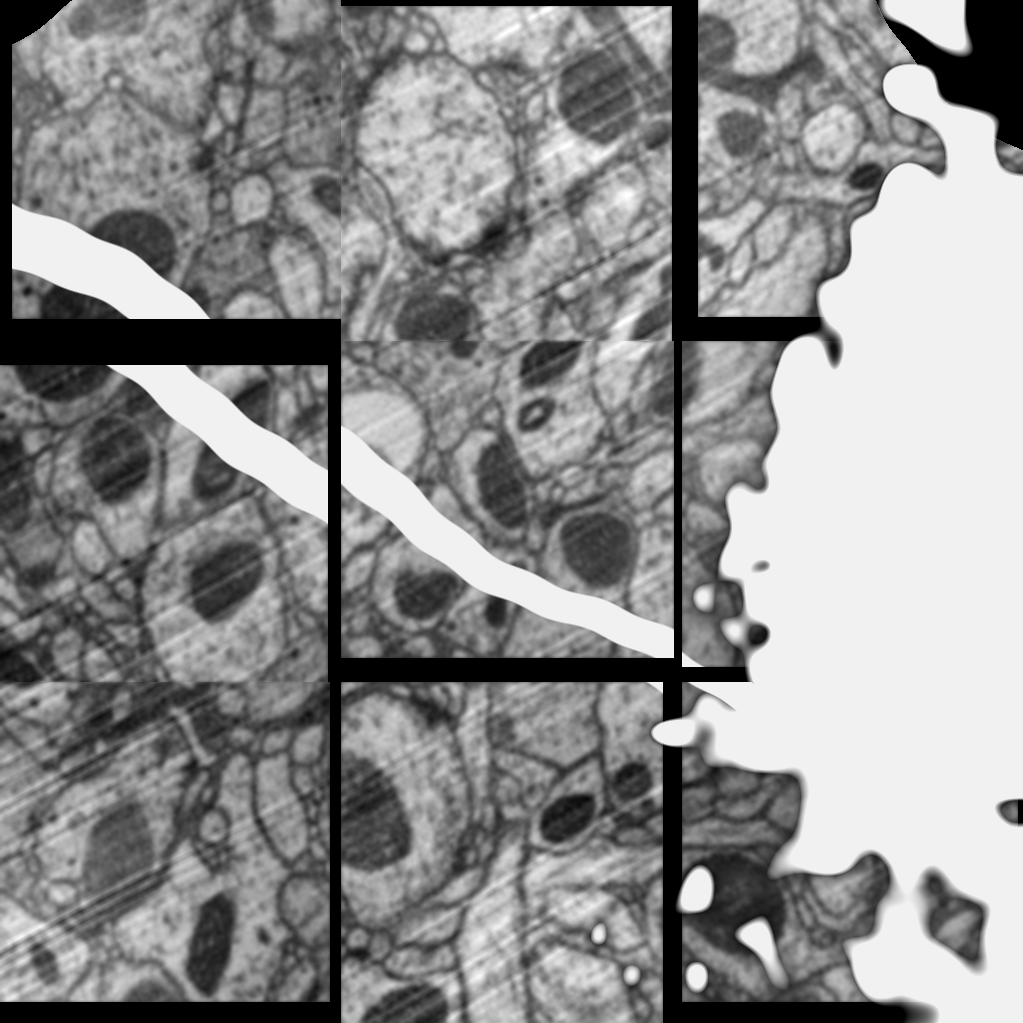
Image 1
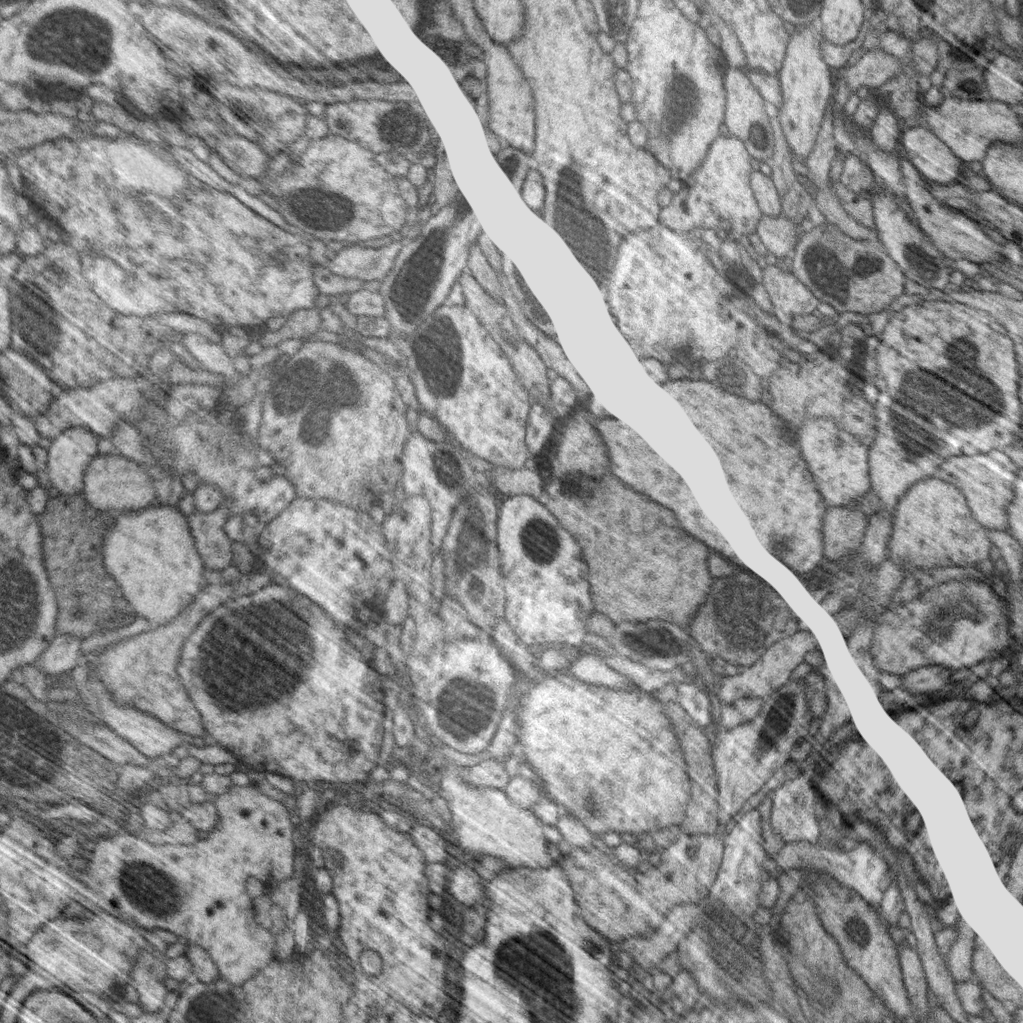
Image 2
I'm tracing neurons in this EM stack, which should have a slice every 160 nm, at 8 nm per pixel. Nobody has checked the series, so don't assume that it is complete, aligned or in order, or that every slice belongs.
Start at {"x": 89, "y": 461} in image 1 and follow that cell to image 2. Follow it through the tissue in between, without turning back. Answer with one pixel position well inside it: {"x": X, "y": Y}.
{"x": 138, "y": 671}

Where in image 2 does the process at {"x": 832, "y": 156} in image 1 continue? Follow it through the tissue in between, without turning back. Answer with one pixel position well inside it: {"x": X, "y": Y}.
{"x": 504, "y": 18}

